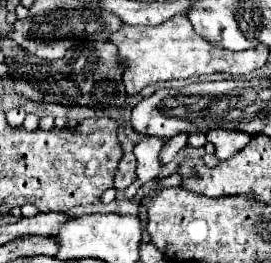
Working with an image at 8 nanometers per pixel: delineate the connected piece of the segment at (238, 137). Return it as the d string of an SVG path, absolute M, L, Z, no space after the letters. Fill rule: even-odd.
M223 129L210 130L206 138L215 146L215 154L219 160L235 156L251 140L251 136L247 136L245 132L233 132L233 130L229 132Z

